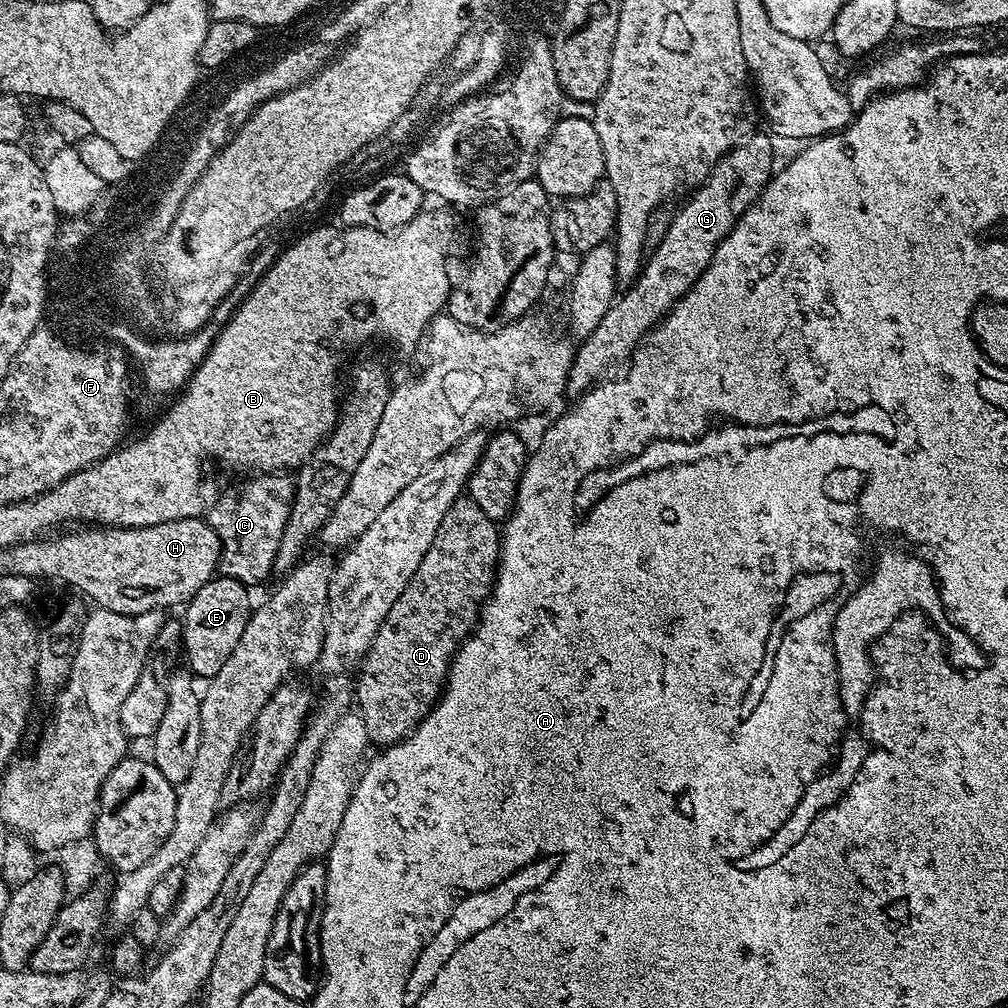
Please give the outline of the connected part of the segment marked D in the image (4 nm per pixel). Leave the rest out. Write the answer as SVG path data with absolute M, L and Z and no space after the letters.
M467 494L457 496L455 502L450 506L450 510L446 510L446 518L442 518L442 526L438 526L438 534L434 534L434 542L430 542L430 550L426 550L426 558L422 558L422 566L418 566L414 578L410 578L410 582L406 586L404 594L398 598L398 602L394 602L394 606L390 606L390 614L386 614L378 634L373 638L372 645L368 647L368 651L359 665L359 667L361 666L360 677L356 680L356 692L354 688L354 704L360 717L366 722L369 745L383 750L390 747L391 744L402 742L422 723L432 711L432 705L440 699L448 678L448 665L452 663L456 649L468 639L472 629L476 627L476 622L480 619L480 609L484 601L492 594L492 586L496 582L496 570L500 567L501 539L502 532L497 521L486 518L486 514L478 506L478 502L474 502Z

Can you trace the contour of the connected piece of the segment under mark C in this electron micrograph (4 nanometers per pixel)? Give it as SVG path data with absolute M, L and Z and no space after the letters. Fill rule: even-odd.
M256 474L253 477L220 497L217 495L206 513L208 525L220 539L219 571L246 586L260 584L273 575L274 554L278 554L278 542L282 542L282 530L286 530L296 493L291 475Z

